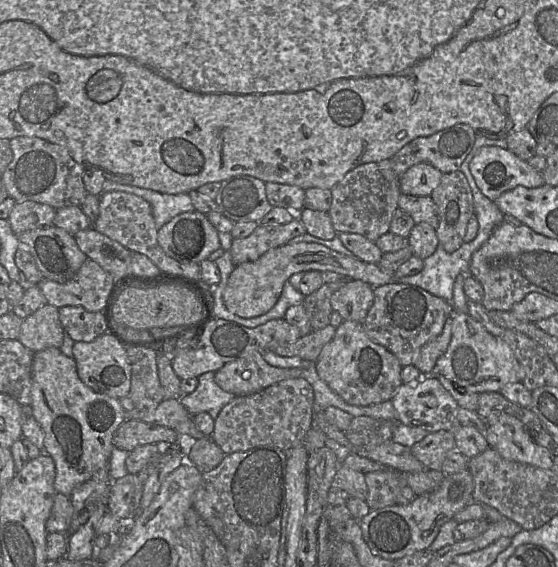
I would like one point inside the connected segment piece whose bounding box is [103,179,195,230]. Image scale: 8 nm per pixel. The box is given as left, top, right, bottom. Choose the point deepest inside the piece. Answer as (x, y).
(165, 206)

